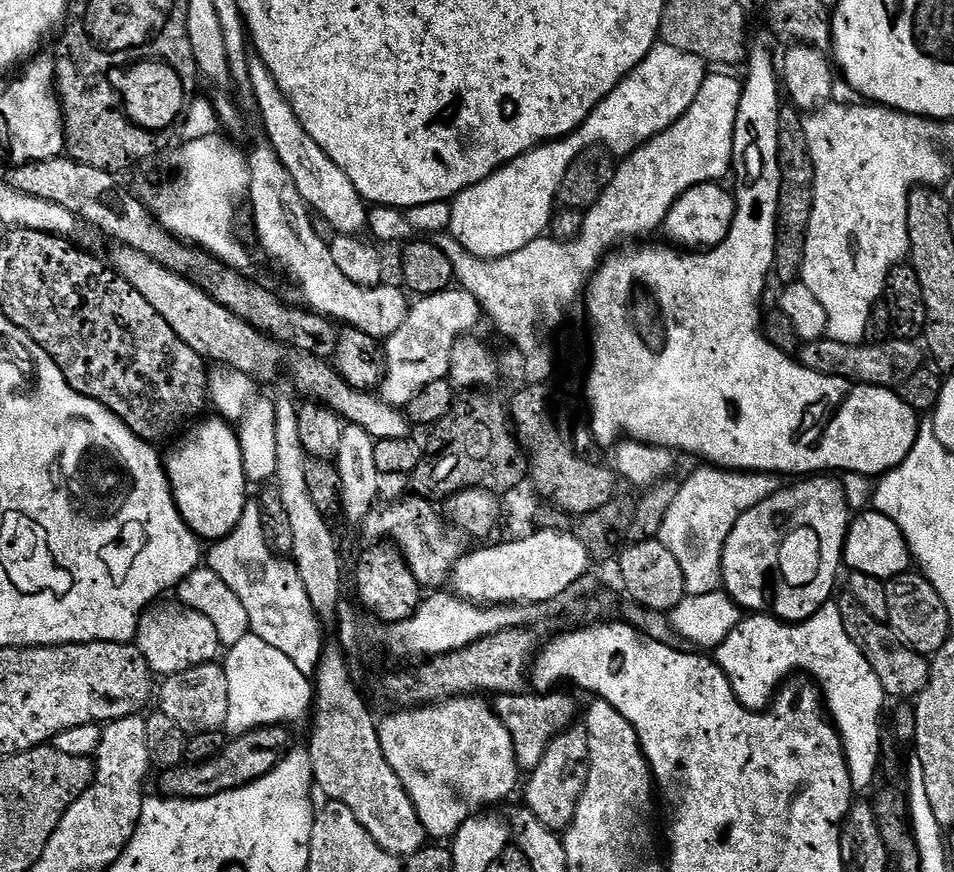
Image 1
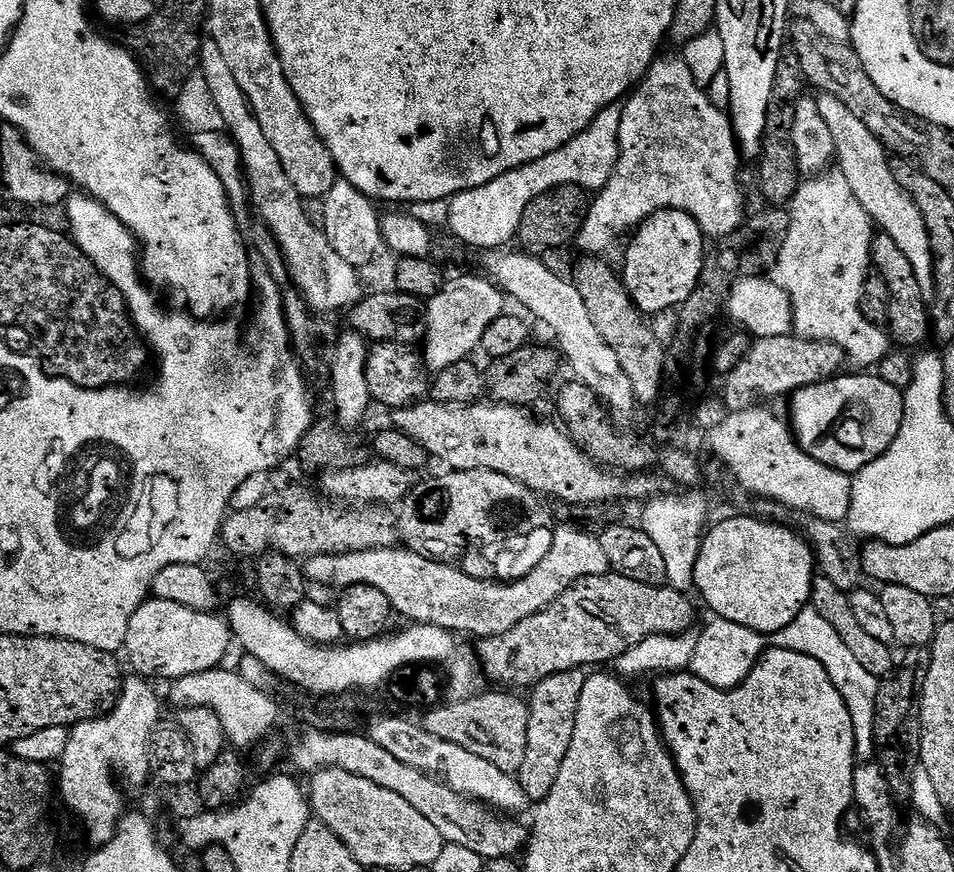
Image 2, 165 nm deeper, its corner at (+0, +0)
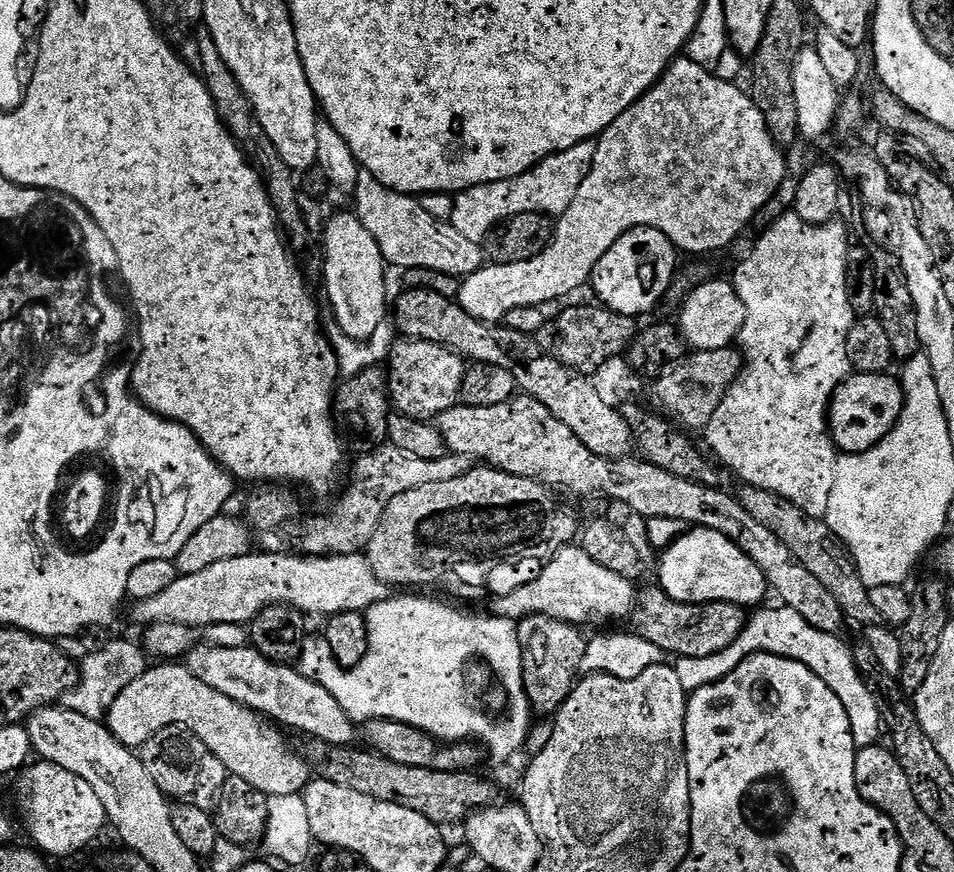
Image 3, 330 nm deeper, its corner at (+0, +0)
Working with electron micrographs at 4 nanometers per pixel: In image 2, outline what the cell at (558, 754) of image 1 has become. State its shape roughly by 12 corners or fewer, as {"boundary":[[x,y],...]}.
{"boundary":[[550,674],[527,693],[518,779],[544,800],[574,736],[585,679]]}

